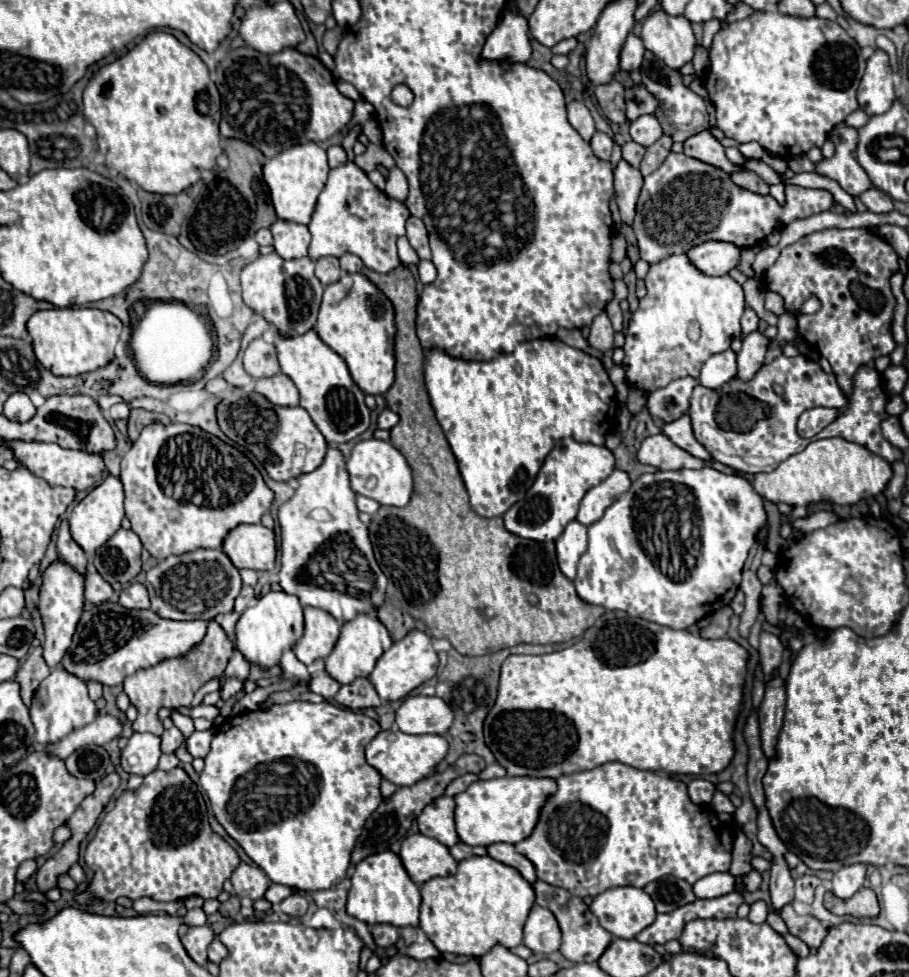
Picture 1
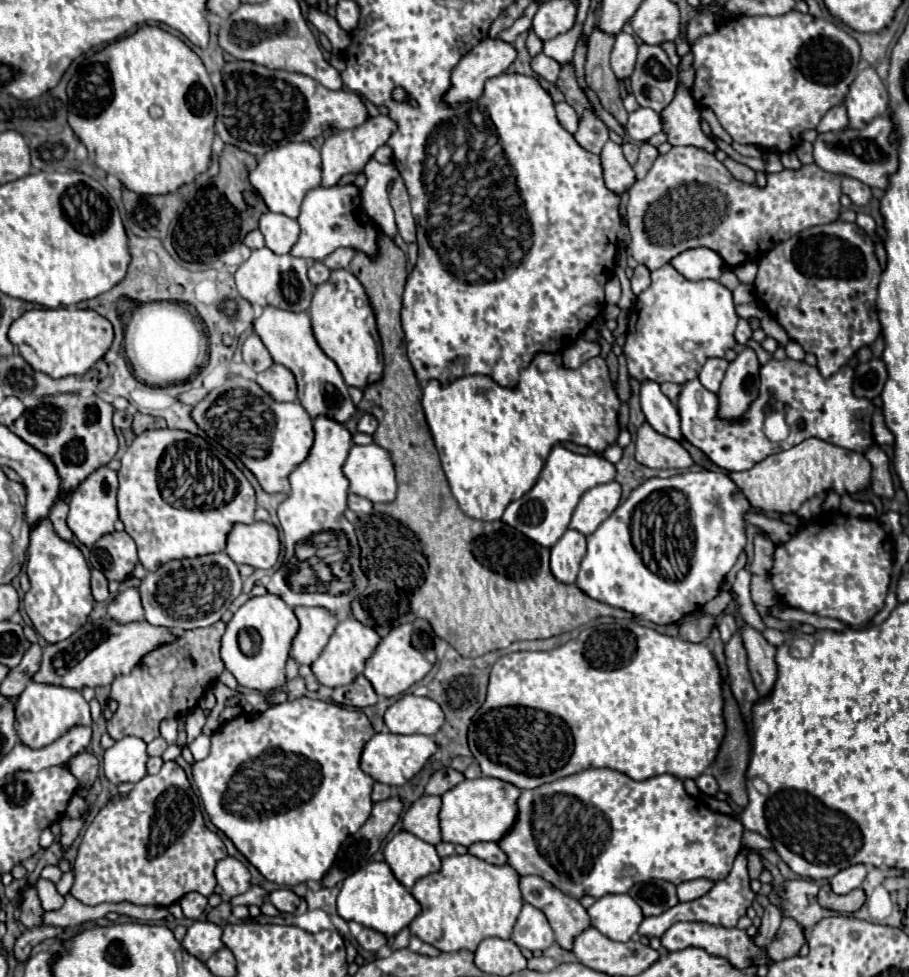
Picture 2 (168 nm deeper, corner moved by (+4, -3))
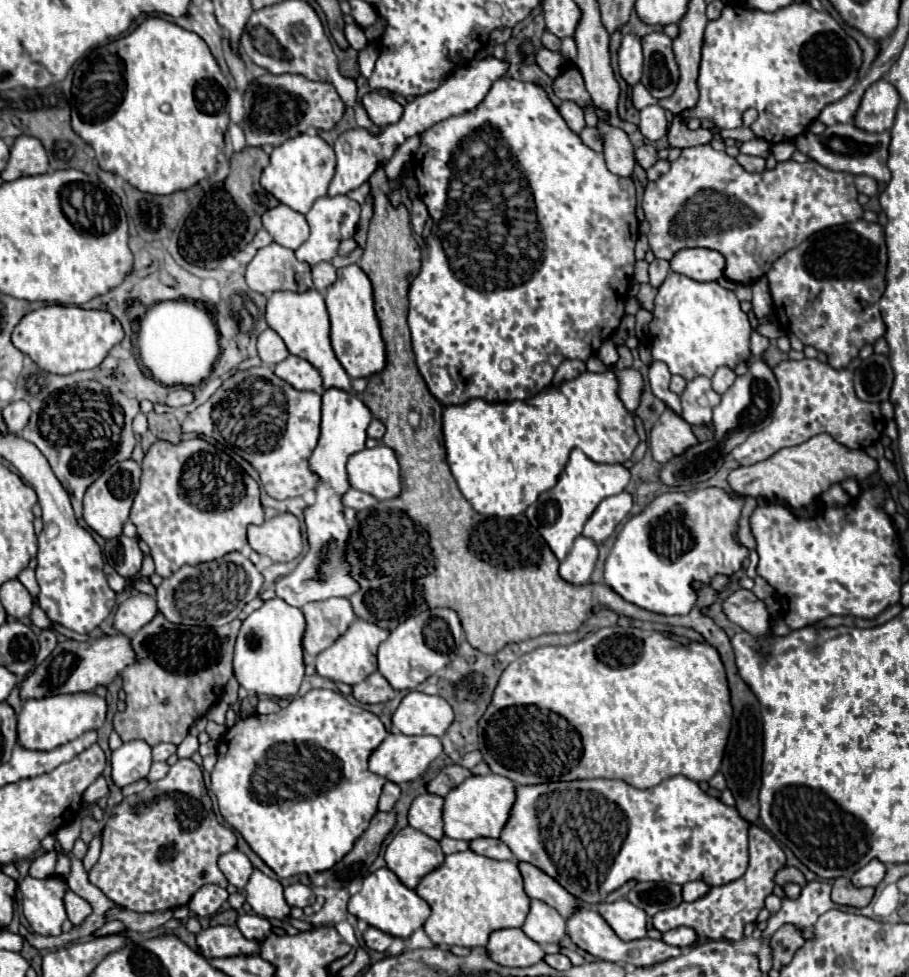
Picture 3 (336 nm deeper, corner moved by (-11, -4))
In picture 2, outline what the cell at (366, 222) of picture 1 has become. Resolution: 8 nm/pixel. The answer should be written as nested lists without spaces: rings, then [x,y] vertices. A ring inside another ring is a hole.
[[[354,185],[318,187],[318,189],[308,191],[300,207],[298,223],[300,223],[300,237],[290,251],[294,257],[322,261],[326,255],[330,255],[338,247],[360,249],[368,257],[376,255],[378,231],[372,225],[372,221],[368,221],[368,217],[364,215],[362,205],[360,205],[360,191]]]

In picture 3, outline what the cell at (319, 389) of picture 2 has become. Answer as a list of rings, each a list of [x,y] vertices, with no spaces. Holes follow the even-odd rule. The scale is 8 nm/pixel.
[[[311,290],[305,294],[273,292],[267,302],[267,324],[271,330],[275,330],[283,338],[283,342],[291,354],[307,360],[311,366],[315,366],[319,370],[319,374],[323,378],[323,390],[329,390],[329,388],[337,388],[337,390],[345,390],[345,392],[353,390],[351,378],[347,376],[345,368],[341,366],[341,362],[337,360],[337,356],[331,348],[329,316],[327,316],[325,302],[317,290]]]

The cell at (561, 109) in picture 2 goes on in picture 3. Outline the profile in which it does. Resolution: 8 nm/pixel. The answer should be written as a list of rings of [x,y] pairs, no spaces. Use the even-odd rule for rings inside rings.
[[[567,100],[567,102],[563,102],[563,104],[559,106],[559,112],[561,112],[561,116],[565,118],[565,122],[569,124],[569,128],[571,128],[573,132],[577,132],[577,134],[579,134],[579,132],[585,128],[583,110],[581,110],[581,106],[579,106],[579,104],[575,104],[575,102]]]

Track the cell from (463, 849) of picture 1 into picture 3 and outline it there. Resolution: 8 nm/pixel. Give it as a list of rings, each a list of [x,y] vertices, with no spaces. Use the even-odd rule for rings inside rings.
[[[443,838],[441,840],[441,848],[445,854],[455,854],[455,852],[463,852],[469,848],[469,844],[465,840],[453,840],[453,838]]]

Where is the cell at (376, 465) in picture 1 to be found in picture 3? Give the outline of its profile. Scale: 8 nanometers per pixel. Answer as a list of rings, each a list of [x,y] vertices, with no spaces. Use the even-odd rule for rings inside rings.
[[[379,444],[365,448],[347,462],[349,482],[353,488],[375,496],[377,500],[391,500],[401,494],[401,470],[395,452]]]

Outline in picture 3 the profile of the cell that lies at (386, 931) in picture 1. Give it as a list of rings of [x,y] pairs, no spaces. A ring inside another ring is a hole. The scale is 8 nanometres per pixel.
[[[371,926],[363,932],[363,940],[365,940],[367,948],[377,950],[377,952],[385,952],[393,944],[393,936],[391,934],[381,932],[377,928],[371,928]]]

